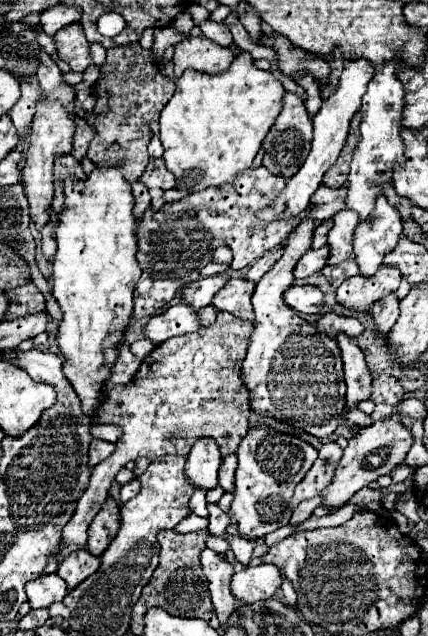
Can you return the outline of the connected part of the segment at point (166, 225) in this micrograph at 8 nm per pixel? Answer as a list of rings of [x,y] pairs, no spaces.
[[[260,165],[244,171],[240,181],[230,187],[208,187],[176,203],[166,203],[160,211],[150,207],[138,227],[138,263],[142,277],[134,289],[132,319],[152,317],[168,309],[178,291],[186,283],[198,279],[198,271],[212,261],[212,253],[220,245],[232,249],[232,269],[244,269],[266,251],[282,245],[286,235],[300,223],[300,217],[262,221],[258,219],[258,211],[270,207],[284,187],[286,179],[272,175]]]

